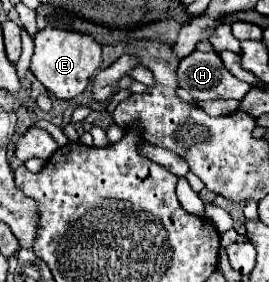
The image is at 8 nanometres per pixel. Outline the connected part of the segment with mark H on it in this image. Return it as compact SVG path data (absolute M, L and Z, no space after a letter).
M216 51L200 53L184 57L176 71L178 87L184 87L194 99L244 99L250 91L250 85L236 79L224 63L220 63L220 55Z

